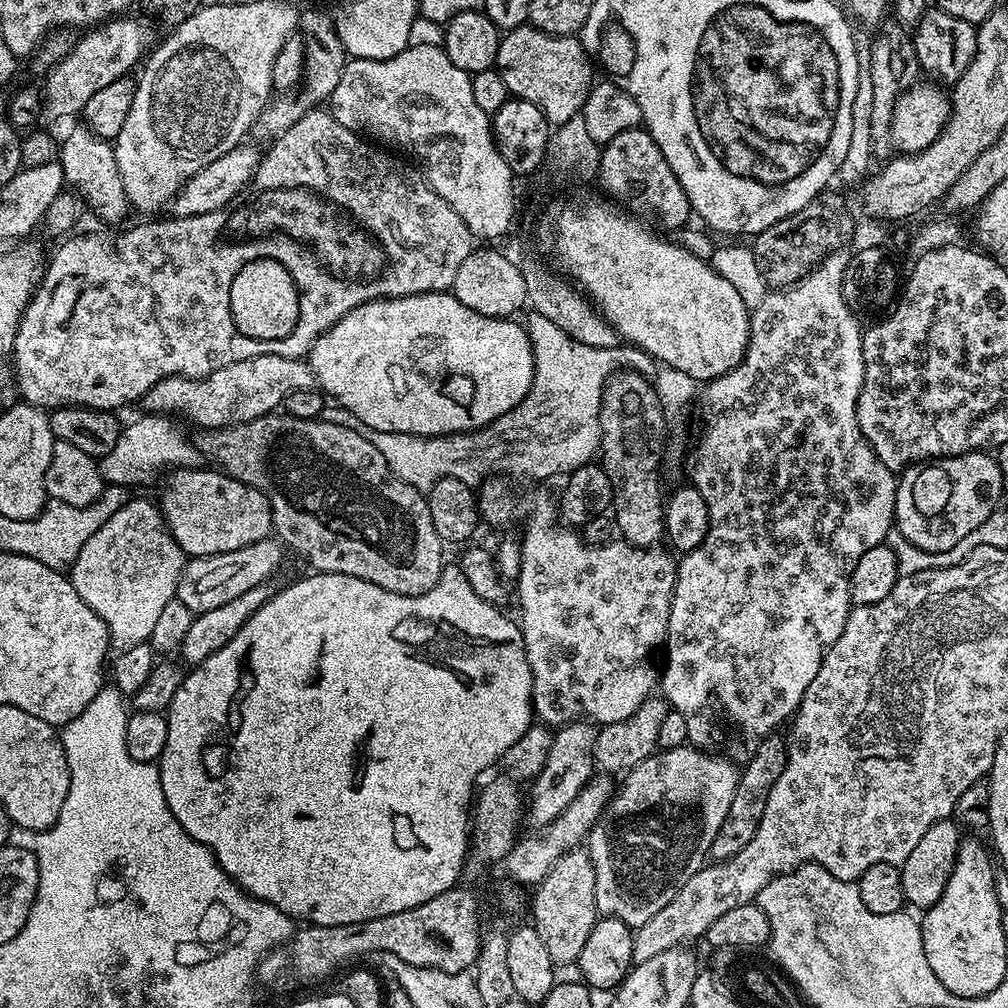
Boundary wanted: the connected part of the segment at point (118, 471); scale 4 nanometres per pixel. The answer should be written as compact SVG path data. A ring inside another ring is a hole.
M140 414L133 424L123 425L118 442L114 442L114 450L98 460L100 474L108 484L133 486L150 479L155 472L190 468L197 463L198 449L195 443L188 441L187 444L178 433L168 429L164 420L167 419L160 414Z

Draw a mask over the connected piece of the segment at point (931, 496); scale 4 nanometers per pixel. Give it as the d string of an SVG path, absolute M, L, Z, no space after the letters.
M984 450L913 464L896 481L895 531L927 552L950 550L994 515L1004 484L997 457Z

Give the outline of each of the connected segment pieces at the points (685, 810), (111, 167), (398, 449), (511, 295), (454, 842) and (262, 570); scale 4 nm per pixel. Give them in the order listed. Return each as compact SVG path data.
M695 746L665 748L653 752L641 764L627 769L626 775L623 777L625 780L621 782L620 789L618 787L615 789L607 807L601 813L599 820L592 825L592 829L586 837L586 851L594 866L596 911L601 917L613 916L626 922L633 930L641 928L643 924L650 922L650 918L654 918L654 914L658 914L658 910L662 910L662 906L666 906L666 902L670 902L670 898L674 898L674 894L678 894L678 890L682 890L684 881L690 879L698 869L705 867L706 857L711 853L714 838L718 834L722 822L726 822L726 810L730 810L730 802L734 802L734 790L738 786L741 774L741 769L735 768L726 757L711 756L710 753L711 751L701 750Z
M79 127L70 129L68 137L61 139L58 144L58 159L65 185L79 194L87 211L89 208L98 219L112 224L130 212L126 190L122 186L122 174L118 174L116 149L88 127Z
M529 311L527 315L526 327L536 363L534 382L518 406L486 427L455 432L453 436L383 432L366 426L366 422L358 422L350 410L339 406L325 407L323 419L362 434L378 446L378 454L386 458L386 466L395 476L425 494L434 482L447 476L479 486L501 474L505 477L529 476L532 480L544 480L547 476L563 477L572 473L599 453L600 403L610 377L624 369L647 373L647 368L653 367L654 361L648 353L641 352L635 346L586 346L570 338L566 330L558 330L550 318L542 318L542 314L534 311Z
M491 246L473 247L472 253L462 261L462 266L458 266L458 274L450 289L452 295L462 302L462 306L470 306L470 310L478 314L515 317L515 312L525 307L528 291L521 265L516 265L514 261L512 256L504 256Z
M445 567L444 573L430 591L417 596L403 596L394 594L390 590L382 590L374 582L366 582L362 578L350 578L346 574L330 574L329 572L316 572L305 580L296 580L289 588L277 591L256 613L251 616L233 634L228 642L210 654L200 664L195 665L185 675L183 682L178 686L170 706L166 709L168 717L168 733L166 734L166 746L158 761L160 770L160 781L162 782L162 794L166 794L166 802L178 818L182 830L190 834L202 846L206 846L216 855L216 861L221 870L227 874L238 887L244 889L249 896L256 900L264 900L272 904L278 910L282 910L291 916L293 921L303 922L308 926L319 926L329 928L330 926L342 926L343 924L364 924L367 920L382 918L390 914L398 914L402 910L410 910L414 906L422 906L422 902L430 902L443 892L449 892L451 888L457 887L456 880L465 871L465 861L470 856L470 807L474 798L472 787L476 779L491 766L492 763L504 757L510 746L514 745L529 727L534 724L534 713L532 710L532 675L530 666L526 662L526 650L524 649L524 636L520 633L519 623L508 616L503 616L501 609L495 604L484 601L474 592L467 581L466 574L459 567Z
M269 538L254 542L242 550L230 550L219 552L217 556L198 556L189 559L184 565L176 587L176 599L182 601L193 614L226 606L226 602L238 598L238 594L246 594L246 590L254 590L254 586L259 584L268 584L271 576L280 568L283 551L285 552L285 549L275 539Z

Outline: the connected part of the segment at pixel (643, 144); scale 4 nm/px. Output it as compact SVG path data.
M643 126L622 130L618 138L603 145L599 180L605 188L603 191L613 201L622 202L623 207L633 213L657 212L661 222L668 228L683 229L689 223L688 216L693 215L692 203L686 198L686 190L682 190L682 182L678 182L674 170L670 170L670 162L662 158L658 142L654 142L652 135Z

